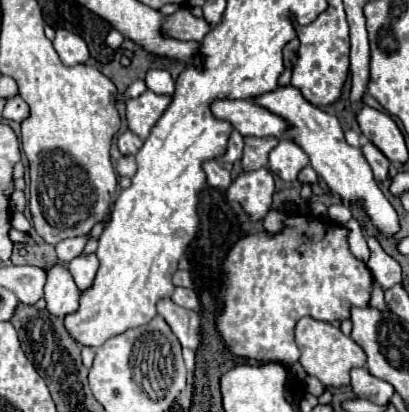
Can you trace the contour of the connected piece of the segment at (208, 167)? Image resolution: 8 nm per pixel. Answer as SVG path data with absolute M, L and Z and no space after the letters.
M208 160L208 164L204 164L204 172L206 172L208 184L214 188L224 190L230 184L230 172L224 170L216 160Z

